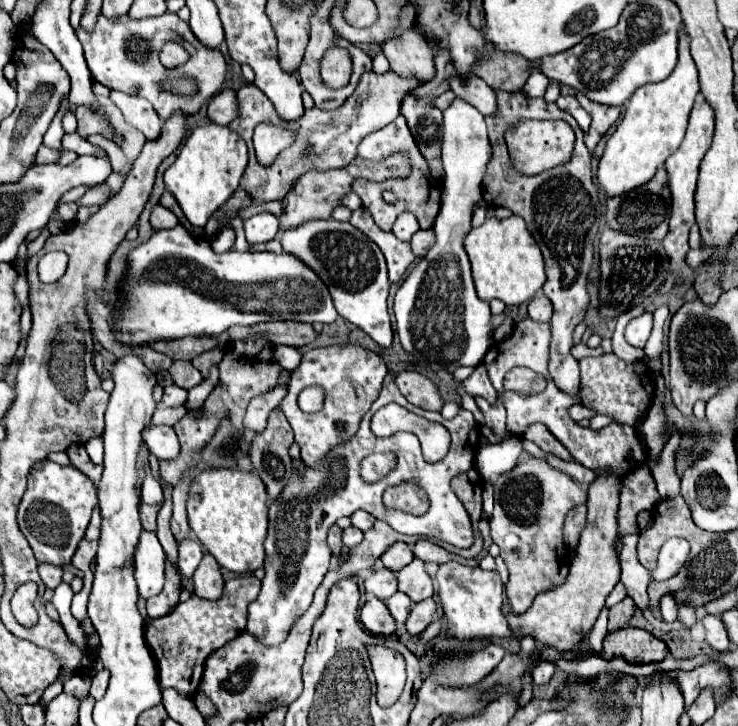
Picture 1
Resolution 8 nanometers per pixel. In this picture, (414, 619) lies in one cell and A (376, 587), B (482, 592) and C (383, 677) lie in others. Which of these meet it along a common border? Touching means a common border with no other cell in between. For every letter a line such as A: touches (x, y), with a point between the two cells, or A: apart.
A: apart
B: touches (438, 603)
C: apart

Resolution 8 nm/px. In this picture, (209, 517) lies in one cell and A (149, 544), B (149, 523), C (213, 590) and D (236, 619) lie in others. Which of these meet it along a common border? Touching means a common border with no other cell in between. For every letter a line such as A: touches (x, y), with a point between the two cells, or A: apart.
A: apart
B: apart
C: touches (214, 558)
D: touches (245, 573)

